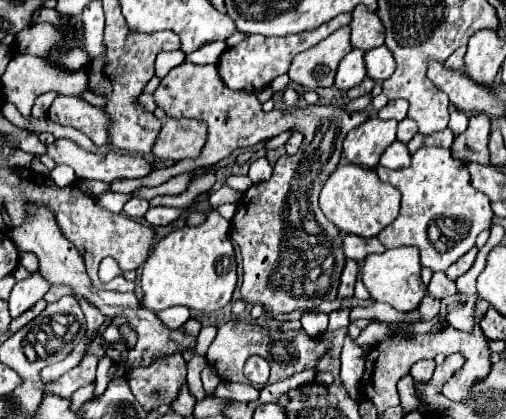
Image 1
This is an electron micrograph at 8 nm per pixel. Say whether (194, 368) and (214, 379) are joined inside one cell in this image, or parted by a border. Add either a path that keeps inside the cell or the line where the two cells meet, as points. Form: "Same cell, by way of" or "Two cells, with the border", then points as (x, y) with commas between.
Two cells, with the border (206, 395), (206, 392), (204, 391), (204, 387), (202, 385), (200, 374), (208, 364)

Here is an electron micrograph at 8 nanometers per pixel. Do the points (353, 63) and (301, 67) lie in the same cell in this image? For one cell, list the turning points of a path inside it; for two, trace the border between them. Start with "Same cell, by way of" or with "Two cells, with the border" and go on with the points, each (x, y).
Two cells, with the border (333, 89), (335, 75), (337, 74), (337, 69), (339, 63), (341, 62), (341, 59), (343, 59), (345, 55), (348, 55), (354, 48)

